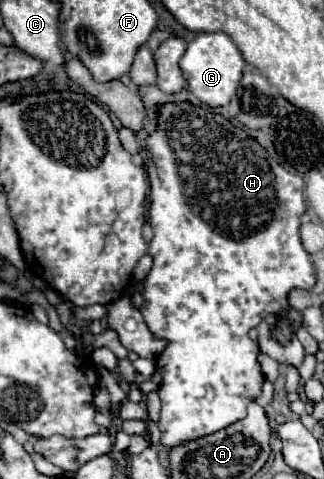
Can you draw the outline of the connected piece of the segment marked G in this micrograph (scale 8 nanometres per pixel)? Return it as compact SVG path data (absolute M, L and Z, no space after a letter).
M201 33L201 35L197 35L189 43L189 47L179 63L193 95L209 107L223 107L229 103L229 99L235 95L235 91L239 87L239 79L241 79L245 65L247 63L243 61L237 45L225 33Z

